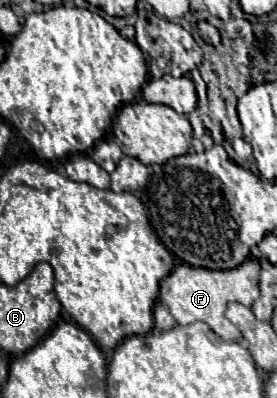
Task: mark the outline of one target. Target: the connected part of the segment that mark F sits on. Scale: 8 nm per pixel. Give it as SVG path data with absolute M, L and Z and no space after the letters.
M245 260L239 268L233 270L207 270L207 268L179 264L161 284L159 298L171 310L177 324L187 326L191 322L209 324L223 340L241 342L243 336L239 328L225 318L225 308L229 302L239 302L243 306L251 306L259 298L259 272L261 266L257 260Z

